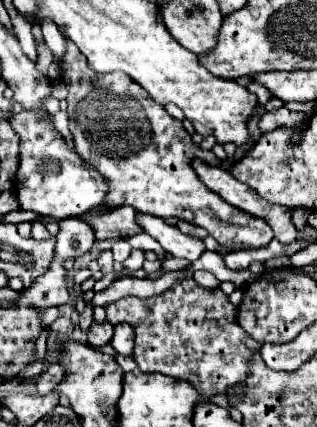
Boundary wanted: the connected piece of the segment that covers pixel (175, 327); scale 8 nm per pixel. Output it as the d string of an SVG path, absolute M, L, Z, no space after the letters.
M192 277L148 299L118 299L106 305L106 313L112 325L128 323L134 329L136 345L132 357L140 371L158 371L168 377L186 379L204 391L204 395L214 395L216 391L224 391L228 383L246 379L252 355L260 351L260 343L236 323L236 307L224 291L204 289Z

